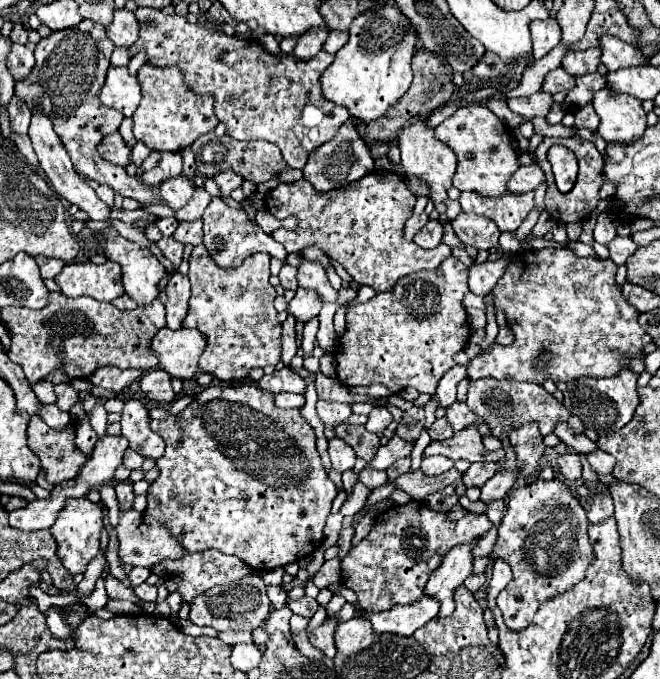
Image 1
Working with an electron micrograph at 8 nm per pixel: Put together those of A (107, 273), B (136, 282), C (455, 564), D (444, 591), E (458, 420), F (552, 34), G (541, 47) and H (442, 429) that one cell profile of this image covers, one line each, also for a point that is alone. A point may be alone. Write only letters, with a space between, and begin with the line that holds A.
A
B
C D
E
F G
H

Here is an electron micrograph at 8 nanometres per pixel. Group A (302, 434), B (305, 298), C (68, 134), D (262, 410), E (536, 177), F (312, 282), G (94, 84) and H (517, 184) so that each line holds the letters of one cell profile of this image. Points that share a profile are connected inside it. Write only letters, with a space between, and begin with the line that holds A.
A D
B
C G
E H
F

